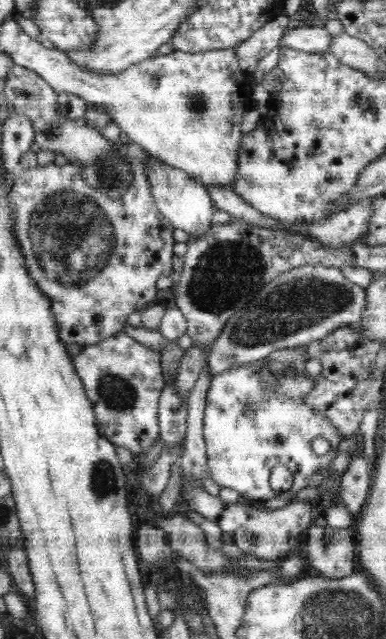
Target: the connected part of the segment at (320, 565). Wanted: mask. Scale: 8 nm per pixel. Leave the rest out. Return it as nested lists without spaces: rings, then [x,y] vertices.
[[[313,523],[306,531],[302,550],[308,565],[320,576],[340,579],[355,570],[356,537],[351,528],[331,529]]]

